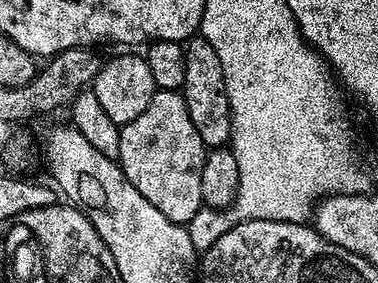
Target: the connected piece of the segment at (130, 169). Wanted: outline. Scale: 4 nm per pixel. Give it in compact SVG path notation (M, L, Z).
M157 90L153 94L151 105L135 117L135 121L124 124L120 128L119 153L116 157L127 181L131 183L151 203L177 224L187 225L199 213L203 206L203 165L207 148L201 139L199 129L195 129L195 121L191 121L191 113L187 113L185 97L181 91Z

